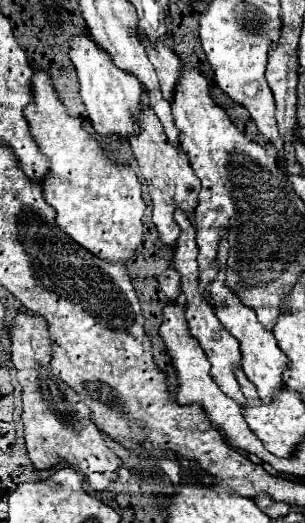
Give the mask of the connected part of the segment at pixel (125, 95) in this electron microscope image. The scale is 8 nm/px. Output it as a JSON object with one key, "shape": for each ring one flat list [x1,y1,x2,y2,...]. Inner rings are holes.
{"shape":[[74,33,70,37,70,59,78,71,80,79,80,95,88,111,88,119,92,121,98,135,120,135,128,137,130,133,138,133,132,115,140,111,140,93,142,85,136,77,112,63,112,55,106,53,90,33]]}

